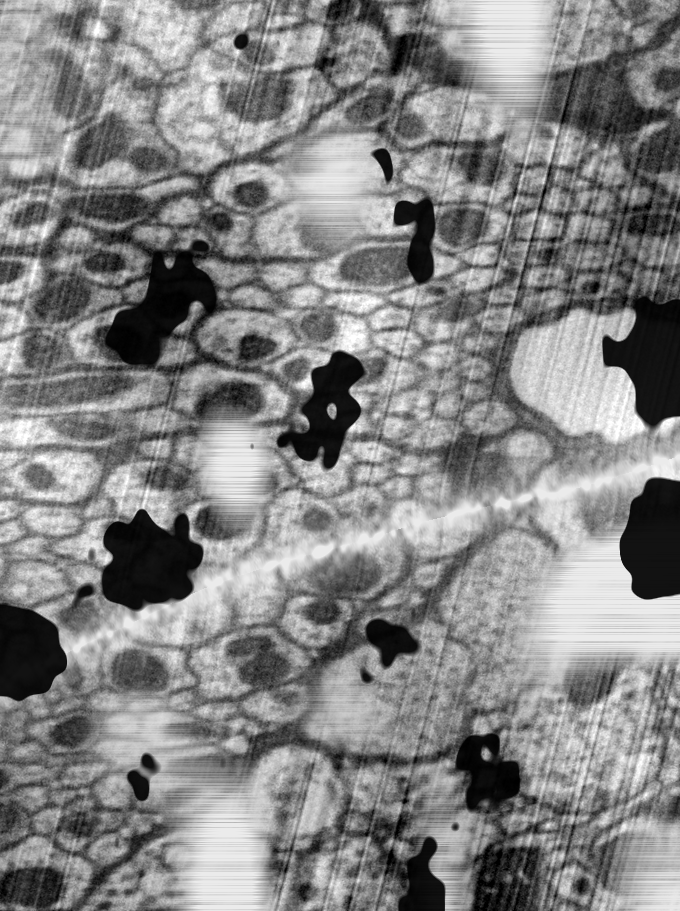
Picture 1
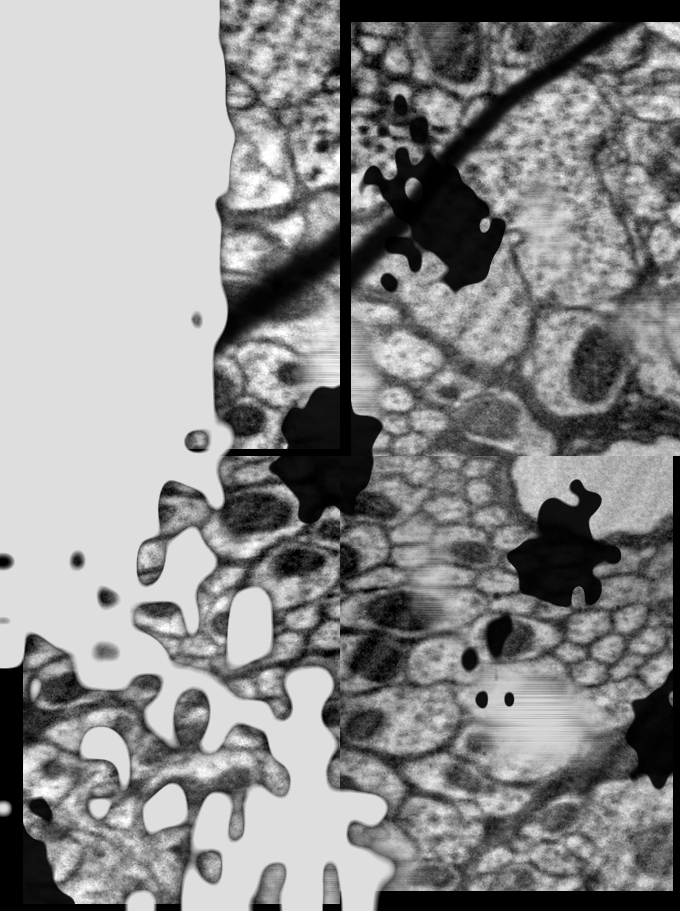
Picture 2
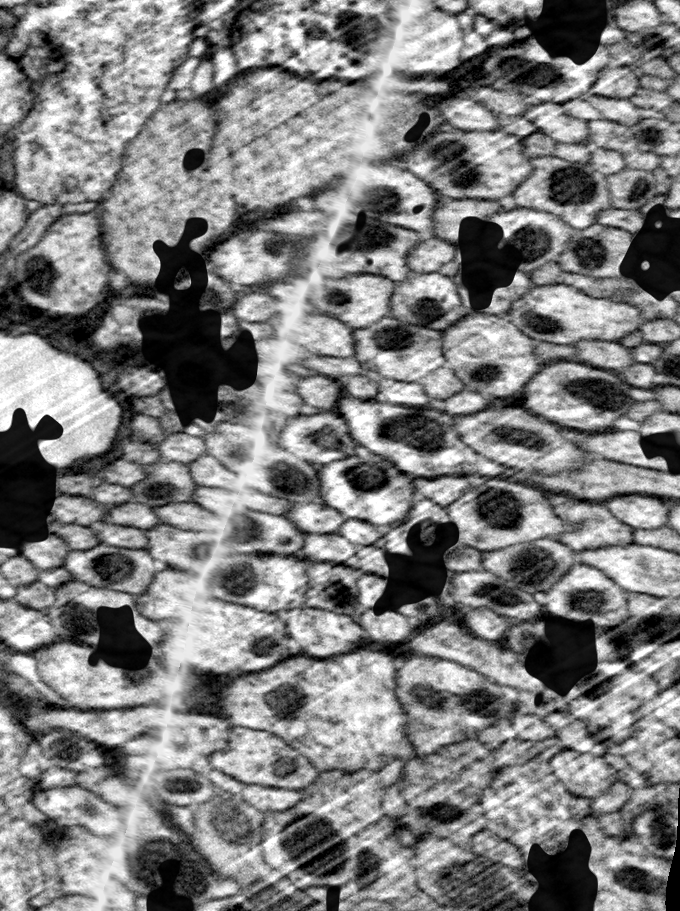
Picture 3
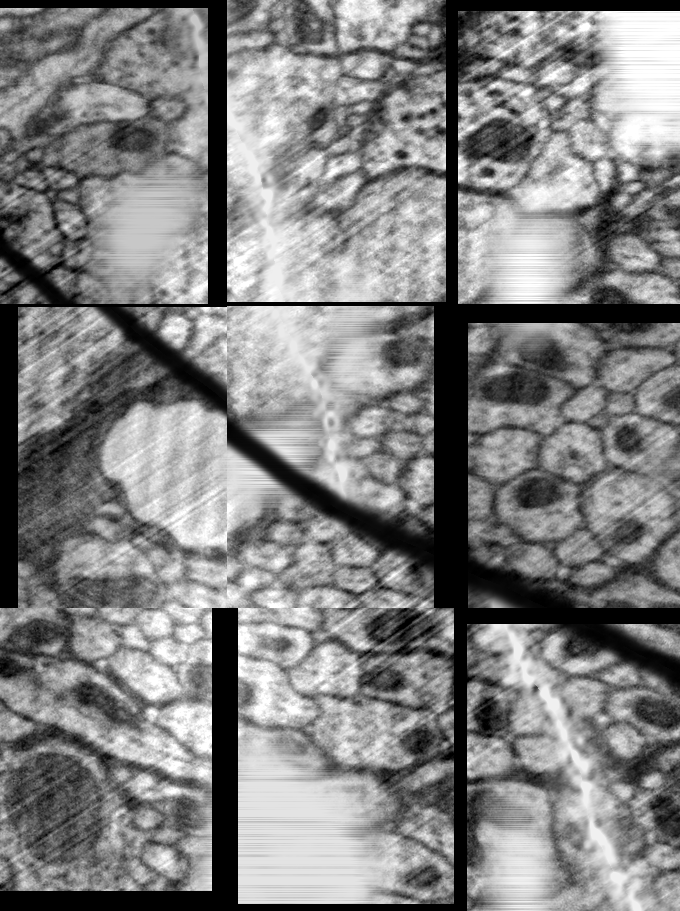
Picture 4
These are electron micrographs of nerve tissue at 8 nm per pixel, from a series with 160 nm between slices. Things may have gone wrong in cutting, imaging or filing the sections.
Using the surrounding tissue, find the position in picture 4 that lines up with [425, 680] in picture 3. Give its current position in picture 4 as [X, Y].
[562, 808]

